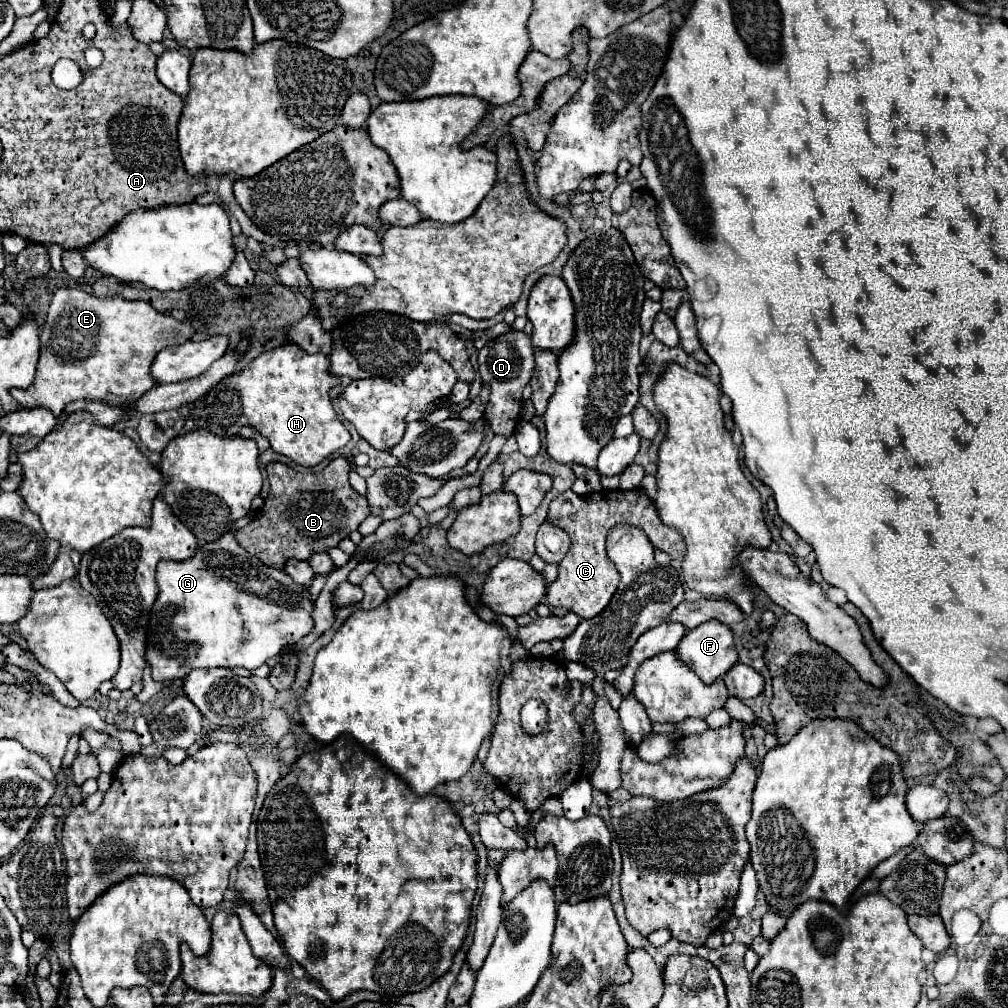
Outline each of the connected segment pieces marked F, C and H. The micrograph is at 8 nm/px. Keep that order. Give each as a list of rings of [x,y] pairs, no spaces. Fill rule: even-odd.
[[[719,621],[701,623],[697,629],[689,631],[677,645],[675,655],[707,685],[737,663],[733,633]]]
[[[569,489],[567,493],[561,493],[557,499],[551,501],[547,521],[555,527],[561,527],[565,533],[569,533],[571,539],[571,547],[563,557],[563,561],[559,563],[559,575],[547,589],[547,601],[551,607],[571,609],[581,619],[593,619],[597,613],[601,613],[619,585],[617,569],[613,561],[607,557],[607,549],[605,549],[607,531],[613,525],[617,523],[635,525],[649,535],[653,547],[669,553],[673,559],[685,557],[685,541],[681,533],[677,533],[677,529],[667,527],[661,521],[653,501],[647,497],[643,489],[633,489],[633,491],[603,489],[589,495],[575,495]]]
[[[285,343],[261,353],[245,369],[225,377],[205,395],[205,427],[219,437],[235,437],[241,427],[249,425],[269,439],[273,451],[297,465],[313,467],[351,439],[329,399],[329,389],[337,383],[339,377],[329,373],[327,355],[309,355],[293,343]]]

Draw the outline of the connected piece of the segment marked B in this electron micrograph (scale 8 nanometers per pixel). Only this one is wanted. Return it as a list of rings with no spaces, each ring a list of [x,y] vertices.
[[[345,457],[333,459],[323,471],[319,473],[297,473],[293,467],[283,463],[269,463],[267,465],[267,477],[269,477],[269,495],[265,499],[265,505],[261,513],[243,529],[235,529],[237,543],[247,549],[253,557],[263,561],[267,567],[283,569],[285,561],[289,559],[309,559],[313,553],[327,551],[331,547],[337,547],[341,539],[345,539],[351,531],[359,527],[359,523],[371,513],[367,499],[357,495],[353,487],[349,485],[349,473],[351,463]]]

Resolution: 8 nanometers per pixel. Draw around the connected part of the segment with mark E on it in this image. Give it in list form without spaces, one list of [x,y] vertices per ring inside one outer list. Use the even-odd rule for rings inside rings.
[[[57,289],[47,319],[41,327],[41,361],[37,363],[35,381],[27,389],[13,389],[11,395],[19,401],[21,407],[45,407],[59,417],[67,403],[77,399],[99,399],[109,405],[131,405],[137,397],[145,395],[155,383],[149,375],[149,367],[155,361],[155,355],[171,345],[181,345],[187,341],[187,321],[177,321],[171,315],[155,311],[145,301],[127,301],[121,297],[97,297],[79,289]],[[51,345],[61,345],[61,355]]]

